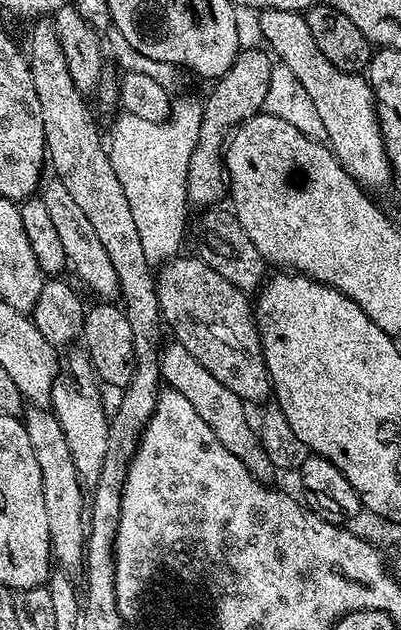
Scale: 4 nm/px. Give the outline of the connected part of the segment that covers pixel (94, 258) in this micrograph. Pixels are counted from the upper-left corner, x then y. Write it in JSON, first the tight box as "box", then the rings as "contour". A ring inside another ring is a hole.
{"box":[38,176,121,299],"contour":[[[52,176],[47,182],[48,179],[39,187],[38,196],[46,204],[46,212],[62,240],[62,252],[66,252],[68,266],[76,269],[77,276],[97,294],[97,299],[115,299],[114,296],[121,293],[118,272],[114,264],[110,264],[110,256],[106,256],[106,248],[102,248],[102,240],[98,240],[90,219],[83,214],[82,208],[78,208],[78,204],[70,197],[70,192],[66,192],[62,180]]]}

